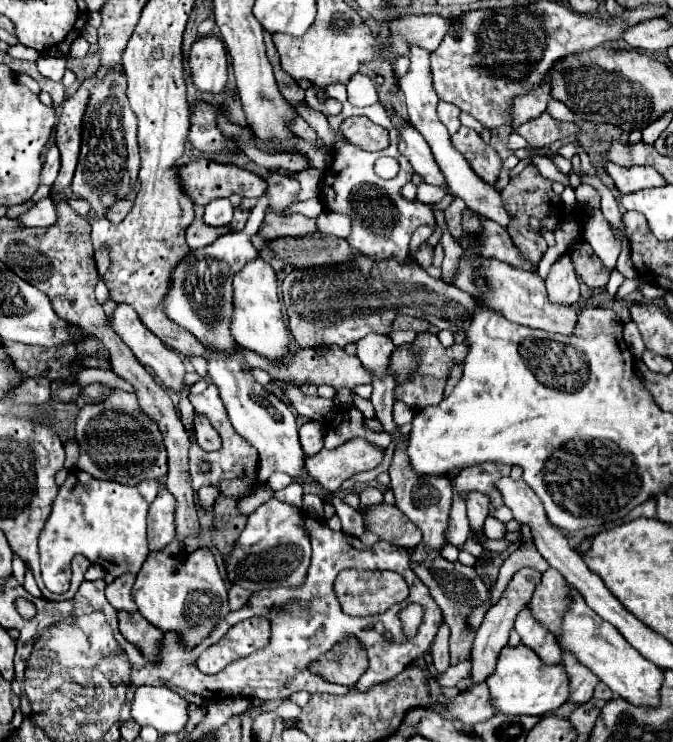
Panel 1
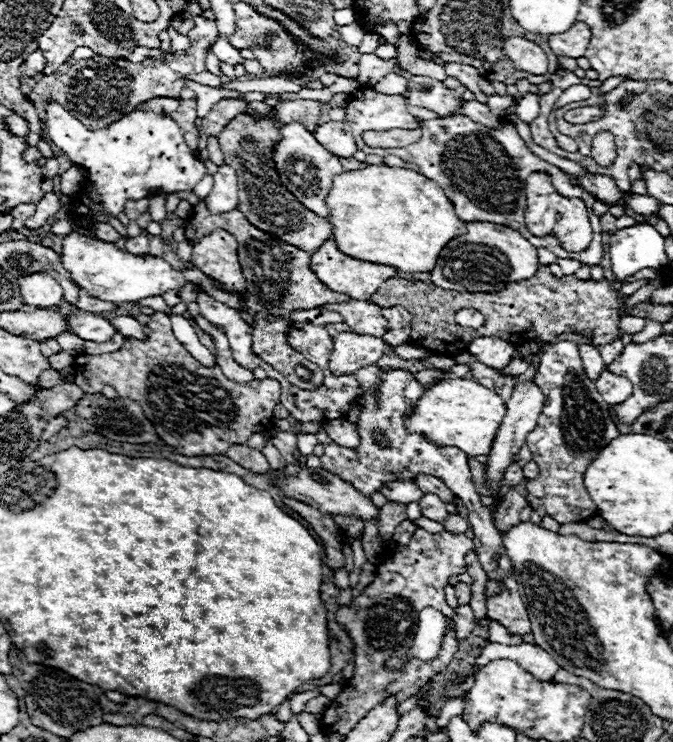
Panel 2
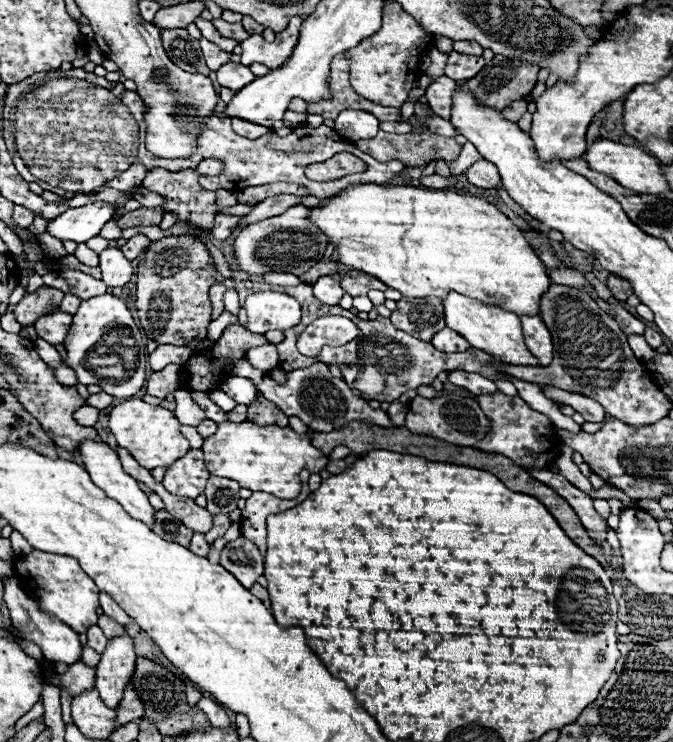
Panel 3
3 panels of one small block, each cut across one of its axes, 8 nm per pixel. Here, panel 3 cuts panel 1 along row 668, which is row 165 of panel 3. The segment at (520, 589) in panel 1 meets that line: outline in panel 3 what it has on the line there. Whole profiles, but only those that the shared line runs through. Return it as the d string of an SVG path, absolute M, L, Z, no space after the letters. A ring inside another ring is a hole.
M488 160L474 162L464 174L466 174L470 184L474 184L478 188L484 188L484 190L492 190L500 184L500 174L496 172L496 166L490 164Z

